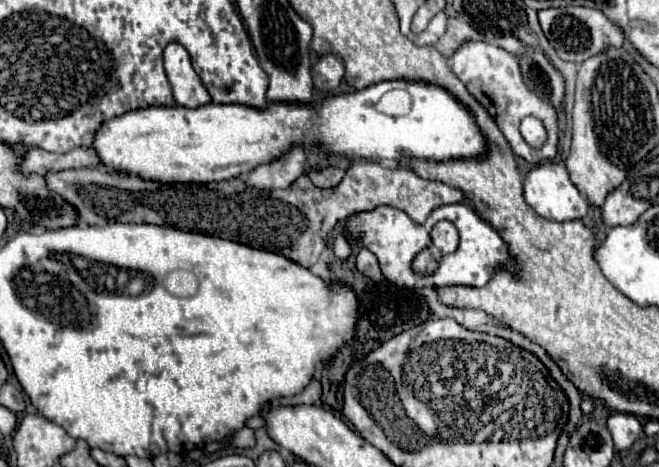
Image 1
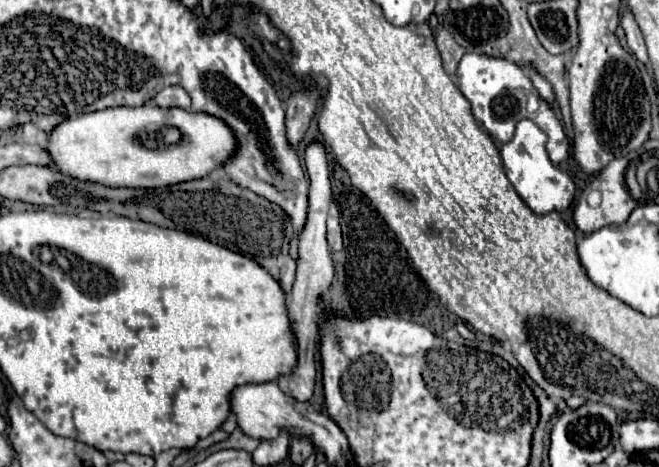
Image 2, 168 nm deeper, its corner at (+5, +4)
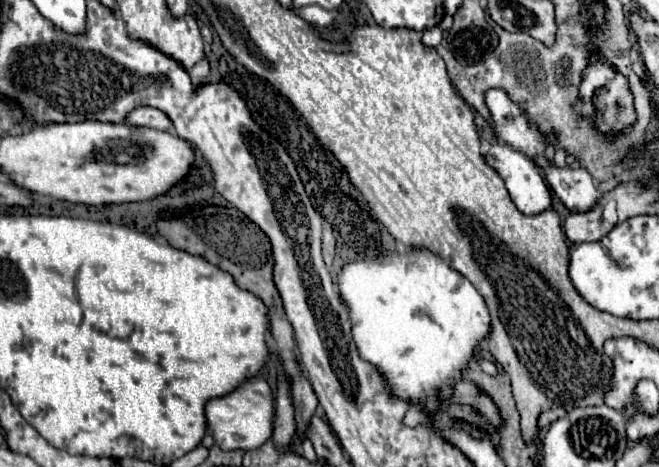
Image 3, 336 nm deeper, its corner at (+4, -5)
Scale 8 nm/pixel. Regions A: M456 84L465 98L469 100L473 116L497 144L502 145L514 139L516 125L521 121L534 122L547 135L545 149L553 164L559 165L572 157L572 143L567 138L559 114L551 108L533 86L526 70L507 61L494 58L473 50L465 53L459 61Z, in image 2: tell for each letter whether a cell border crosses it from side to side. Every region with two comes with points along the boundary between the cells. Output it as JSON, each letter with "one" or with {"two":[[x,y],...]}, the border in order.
{"A":"one"}

